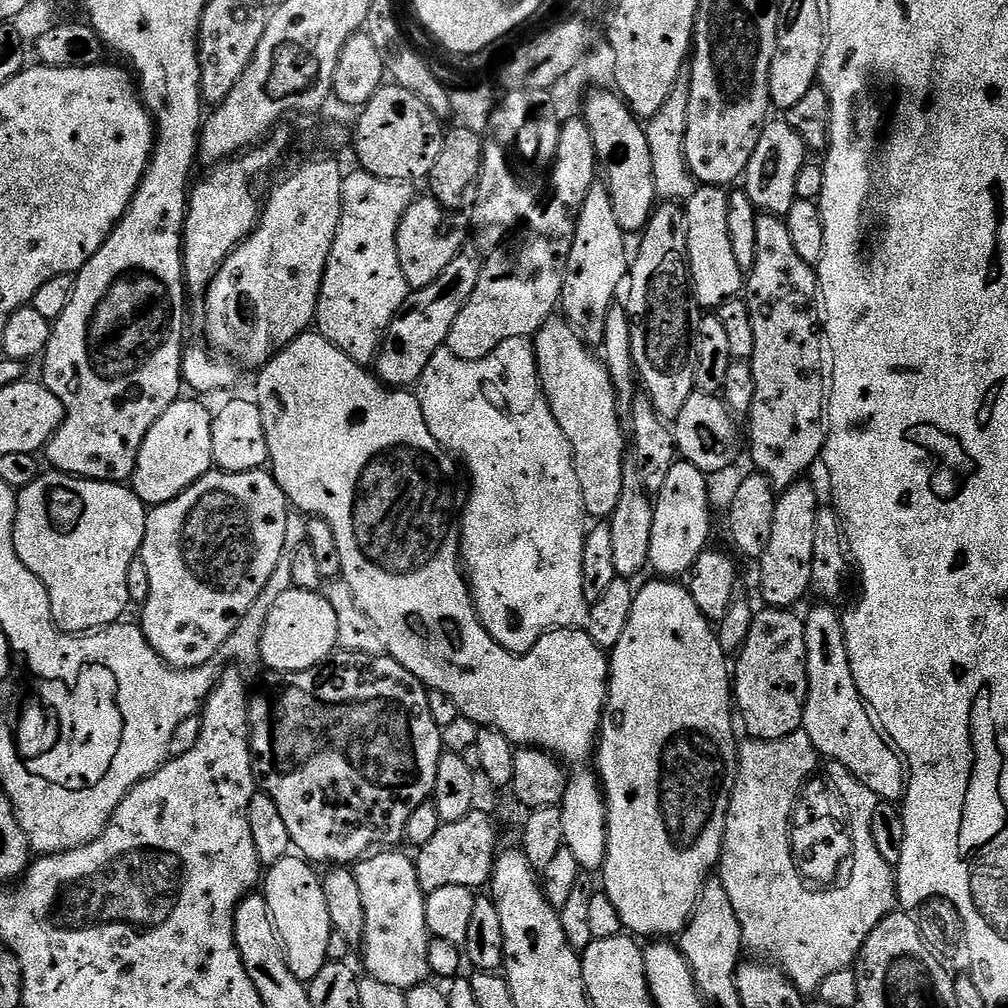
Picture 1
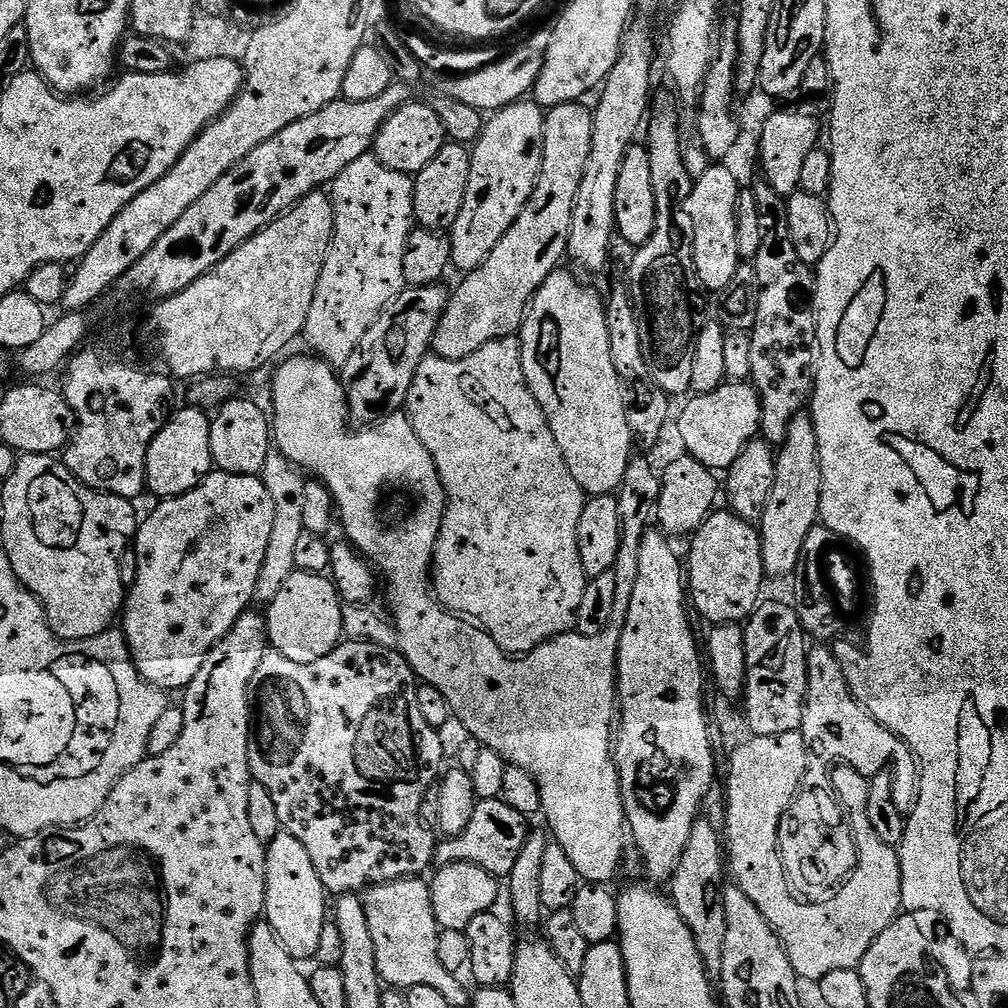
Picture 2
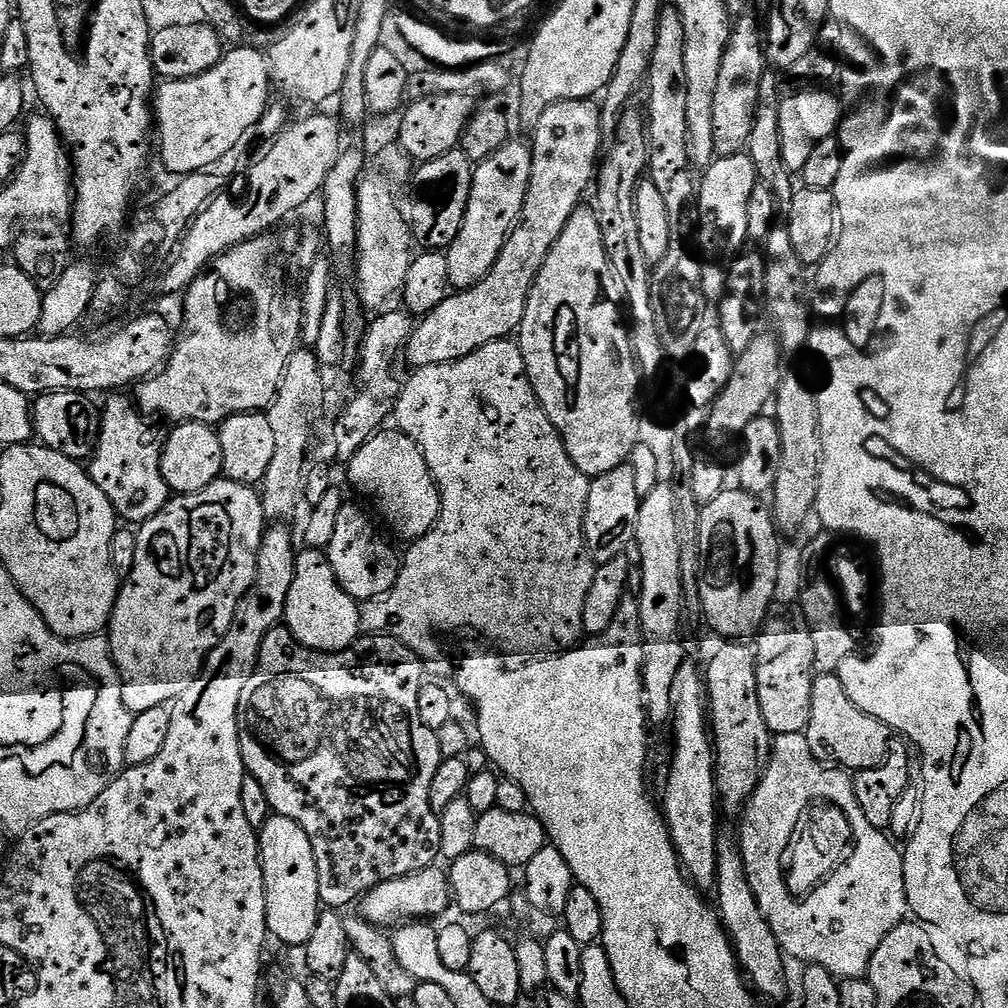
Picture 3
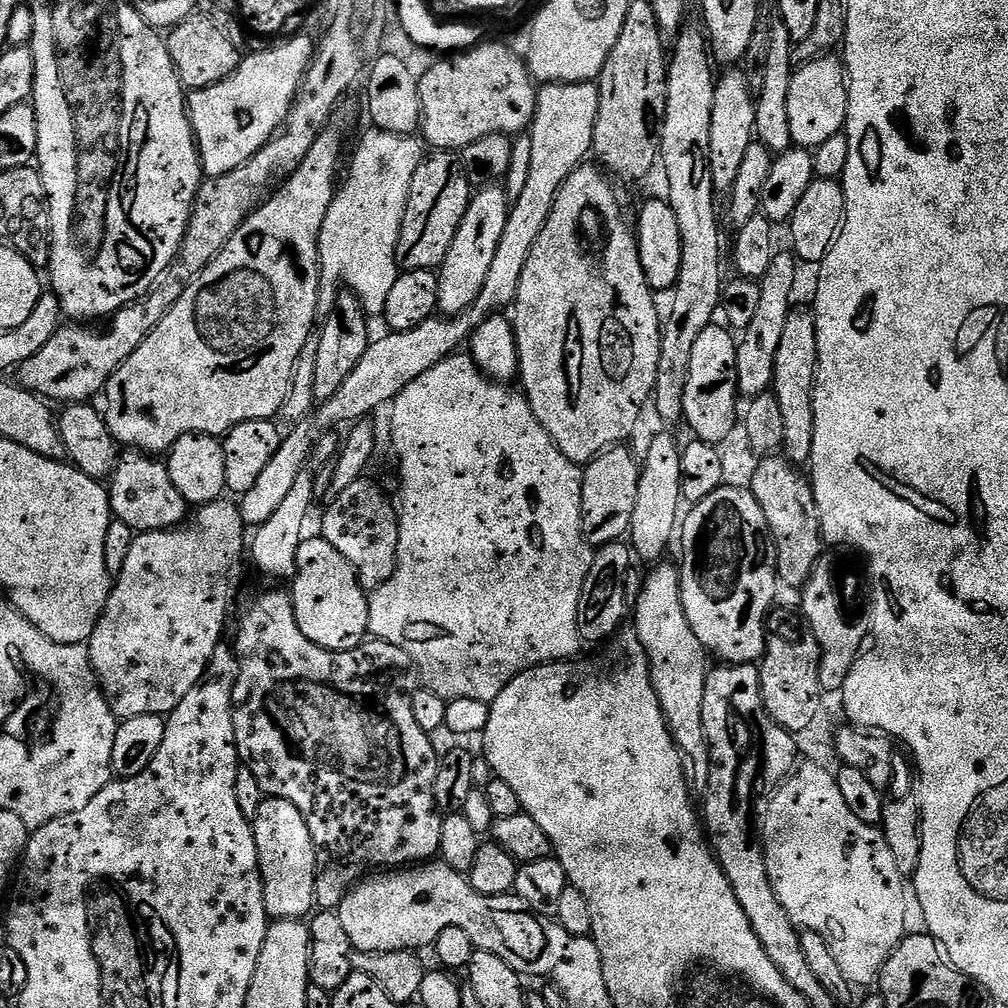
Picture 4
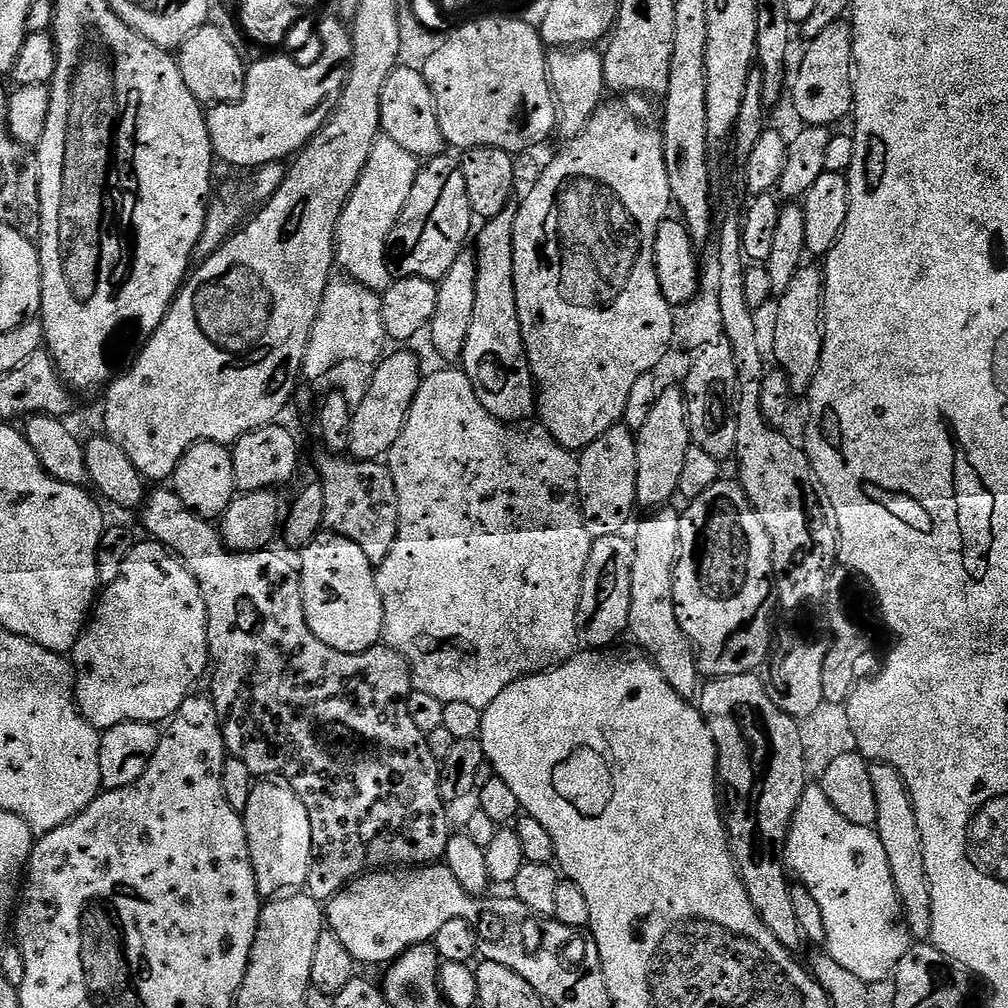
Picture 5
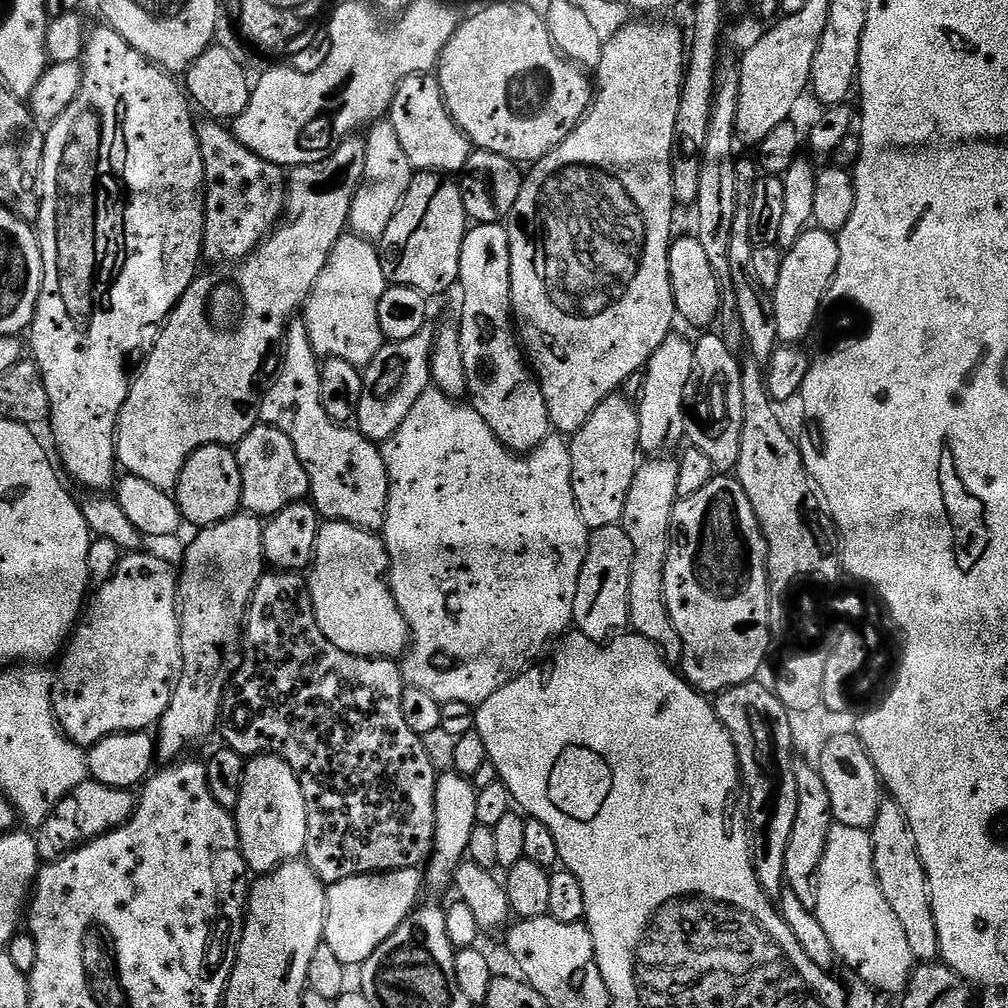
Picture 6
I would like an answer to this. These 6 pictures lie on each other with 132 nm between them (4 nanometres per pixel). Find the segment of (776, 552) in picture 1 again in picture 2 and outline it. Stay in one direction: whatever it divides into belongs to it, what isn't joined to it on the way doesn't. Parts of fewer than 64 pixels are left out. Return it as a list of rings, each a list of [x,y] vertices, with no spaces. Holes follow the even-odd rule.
[[[801,414],[789,424],[787,438],[776,452],[774,490],[758,521],[764,571],[769,577],[791,577],[799,569],[805,553],[806,534],[817,527],[820,519],[821,494],[822,466],[818,454],[818,434],[811,415]]]

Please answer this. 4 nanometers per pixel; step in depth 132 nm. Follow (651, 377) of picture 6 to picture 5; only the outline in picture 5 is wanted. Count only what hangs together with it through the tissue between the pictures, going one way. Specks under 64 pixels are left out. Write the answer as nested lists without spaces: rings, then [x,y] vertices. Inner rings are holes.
[[[683,387],[666,390],[657,396],[653,410],[636,436],[638,454],[638,486],[636,502],[641,509],[656,510],[667,505],[673,495],[679,493],[678,478],[682,475],[682,466],[686,462],[686,450],[692,443],[688,432],[688,403],[684,401]]]

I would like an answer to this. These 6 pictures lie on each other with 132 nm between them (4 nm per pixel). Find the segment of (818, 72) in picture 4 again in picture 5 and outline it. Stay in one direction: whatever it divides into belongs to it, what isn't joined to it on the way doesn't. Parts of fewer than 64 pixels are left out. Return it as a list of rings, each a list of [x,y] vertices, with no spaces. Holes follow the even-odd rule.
[[[839,22],[827,27],[818,37],[807,41],[806,47],[800,60],[800,73],[790,84],[790,96],[792,92],[797,114],[808,126],[833,126],[847,116],[849,119],[856,98],[851,23]]]

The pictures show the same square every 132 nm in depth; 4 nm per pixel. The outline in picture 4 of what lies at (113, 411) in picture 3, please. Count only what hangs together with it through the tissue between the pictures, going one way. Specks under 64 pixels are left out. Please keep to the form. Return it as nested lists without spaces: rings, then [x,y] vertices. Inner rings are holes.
[[[128,450],[117,459],[116,468],[112,471],[110,477],[110,487],[108,488],[108,501],[112,504],[112,515],[115,519],[126,522],[126,526],[130,526],[133,533],[142,532],[162,532],[171,530],[177,526],[183,525],[190,516],[190,505],[182,498],[182,494],[178,494],[178,486],[174,486],[174,482],[170,482],[170,474],[168,473],[167,463],[158,461],[151,455],[145,454],[139,450]]]

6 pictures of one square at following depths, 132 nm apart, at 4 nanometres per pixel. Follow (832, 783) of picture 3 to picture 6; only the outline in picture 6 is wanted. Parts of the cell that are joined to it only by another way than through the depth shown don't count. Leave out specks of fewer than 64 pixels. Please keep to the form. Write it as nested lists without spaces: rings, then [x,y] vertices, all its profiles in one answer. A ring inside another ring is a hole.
[[[833,823],[826,838],[826,850],[822,854],[822,862],[816,875],[816,889],[818,902],[814,911],[818,922],[822,924],[822,929],[826,930],[837,957],[843,963],[845,960],[853,968],[854,976],[875,989],[877,993],[903,993],[908,987],[908,978],[914,971],[914,954],[910,950],[910,942],[906,942],[906,930],[900,928],[898,914],[890,910],[890,902],[886,902],[886,894],[882,894],[882,886],[874,870],[871,831]]]

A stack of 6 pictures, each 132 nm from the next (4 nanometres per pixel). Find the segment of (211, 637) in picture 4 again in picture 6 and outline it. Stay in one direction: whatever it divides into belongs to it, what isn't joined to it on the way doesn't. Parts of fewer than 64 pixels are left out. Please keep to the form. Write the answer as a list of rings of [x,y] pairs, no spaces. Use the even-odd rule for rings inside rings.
[[[141,550],[125,555],[121,559],[118,570],[108,579],[105,584],[99,585],[87,605],[86,611],[81,615],[62,655],[59,657],[60,673],[55,673],[54,688],[55,695],[52,698],[52,709],[56,715],[56,722],[60,725],[65,736],[69,740],[80,745],[87,750],[102,738],[113,736],[119,732],[142,732],[159,725],[160,719],[166,714],[170,706],[170,698],[176,689],[176,683],[180,681],[180,671],[182,670],[182,646],[180,645],[180,609],[176,598],[176,581],[178,572],[175,567],[171,568],[160,556],[151,556],[148,550]]]

